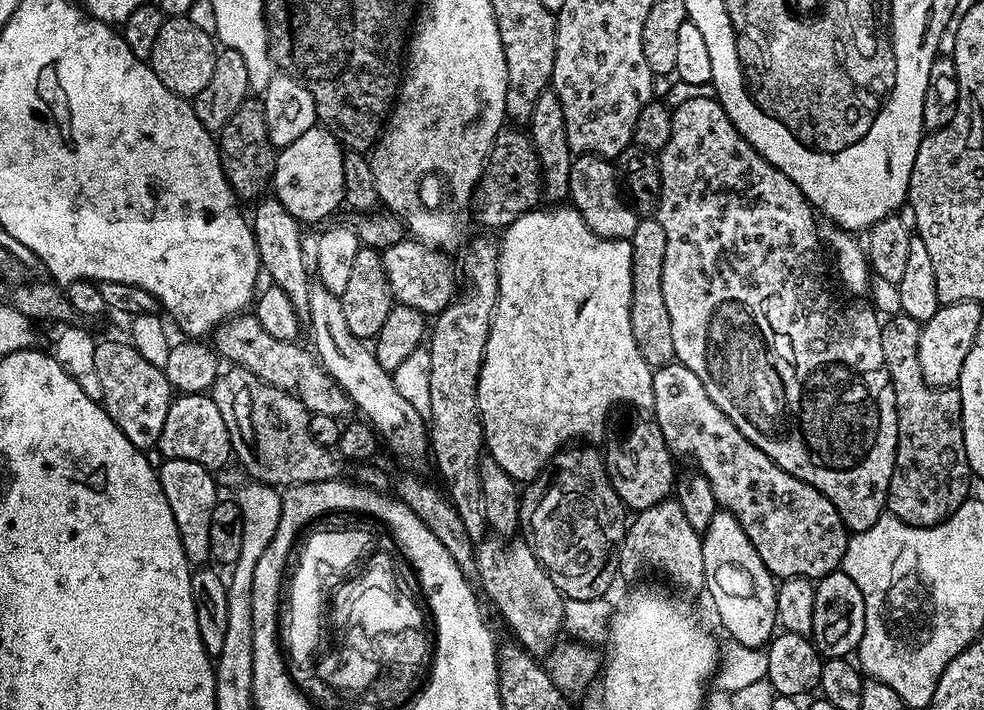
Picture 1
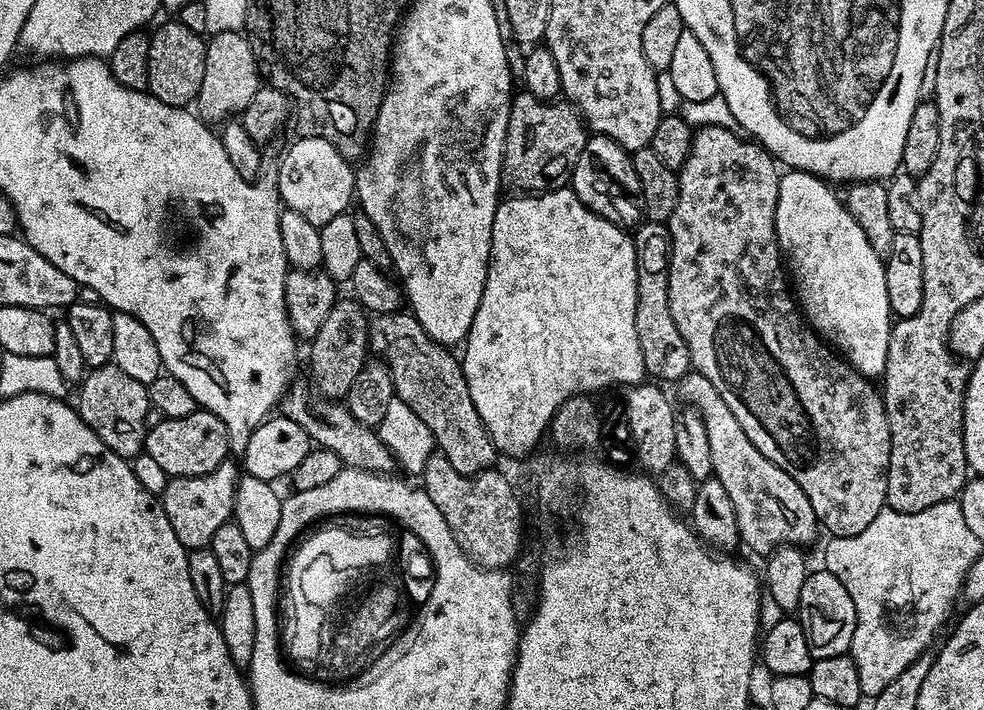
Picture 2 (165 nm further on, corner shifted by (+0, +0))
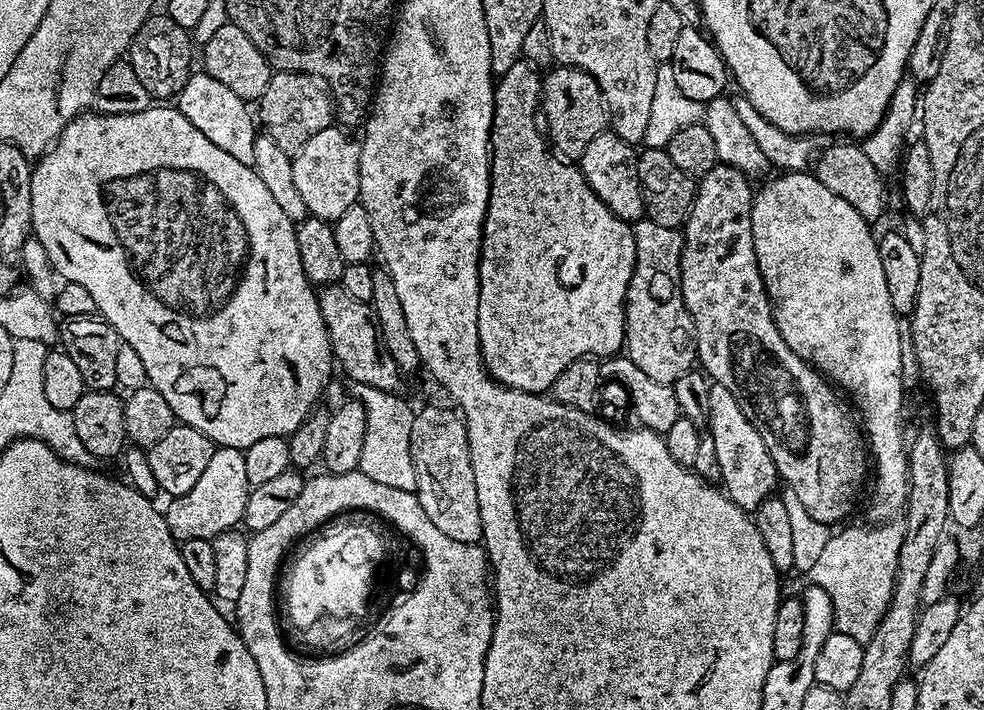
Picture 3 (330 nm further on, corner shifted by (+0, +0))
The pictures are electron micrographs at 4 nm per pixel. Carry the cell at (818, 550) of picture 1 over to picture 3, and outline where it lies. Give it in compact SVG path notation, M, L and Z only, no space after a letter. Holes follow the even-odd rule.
M709 383L710 406L708 407L707 431L714 438L714 454L718 454L720 467L719 483L723 491L739 508L752 514L764 500L777 491L778 477L774 458L770 458L770 450L766 450L766 442L762 442L762 434L742 414L742 406L726 390L726 386Z

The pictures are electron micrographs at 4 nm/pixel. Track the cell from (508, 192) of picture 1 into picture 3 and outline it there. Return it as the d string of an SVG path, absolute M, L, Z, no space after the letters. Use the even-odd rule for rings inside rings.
M556 66L548 73L549 76L543 77L540 90L542 124L551 147L561 157L576 162L586 150L586 146L590 146L590 142L594 142L594 138L598 138L598 134L602 134L609 127L608 103L604 101L596 79L581 68Z

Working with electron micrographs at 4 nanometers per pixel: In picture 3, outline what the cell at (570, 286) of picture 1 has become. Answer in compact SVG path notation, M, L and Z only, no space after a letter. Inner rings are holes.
M527 62L510 66L510 70L506 70L506 74L499 77L494 84L492 139L490 141L492 185L488 195L488 213L484 219L484 240L480 243L480 293L478 294L480 358L484 361L488 375L497 384L502 384L506 388L516 388L519 392L535 392L537 394L547 393L551 389L552 383L558 378L558 374L562 374L562 370L566 370L566 366L570 366L570 362L581 360L584 356L611 358L625 347L624 299L632 277L632 267L636 264L636 240L632 237L632 228L625 221L619 220L594 194L594 190L590 190L586 178L580 173L580 169L575 163L565 162L550 151L549 145L542 135L541 125L538 123L538 109L542 104L541 87L541 73Z

